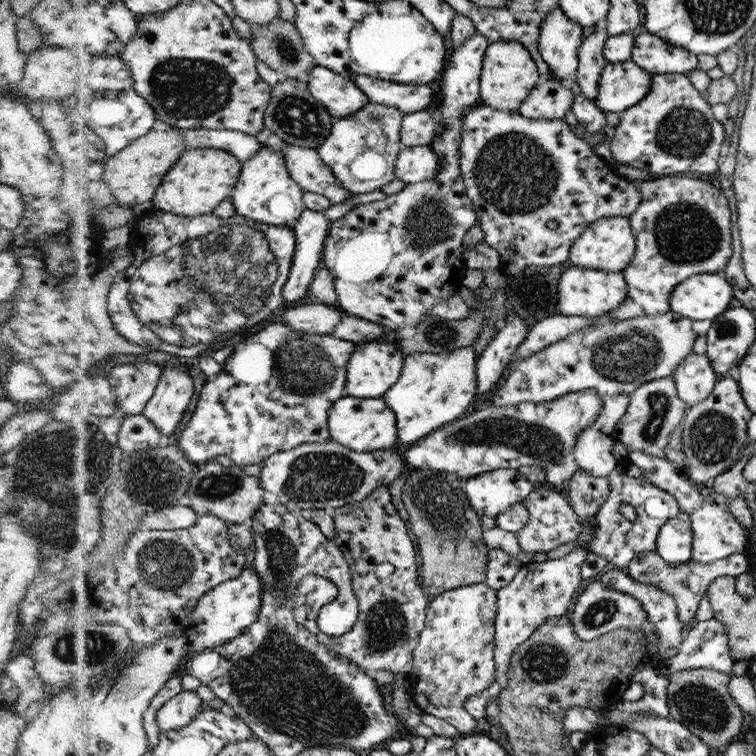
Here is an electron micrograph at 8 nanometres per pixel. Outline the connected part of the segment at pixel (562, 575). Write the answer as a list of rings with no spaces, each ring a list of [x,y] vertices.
[[[576,548],[575,552],[568,553],[560,559],[554,559],[539,563],[526,564],[516,573],[516,576],[504,587],[498,590],[498,616],[495,620],[495,666],[500,666],[500,678],[496,678],[491,688],[484,689],[482,693],[476,693],[468,700],[467,710],[477,719],[486,716],[486,707],[492,700],[496,700],[500,692],[510,680],[512,653],[520,645],[534,634],[550,616],[562,616],[566,614],[568,606],[574,600],[574,594],[578,592],[582,584],[580,566],[584,562],[587,551]]]

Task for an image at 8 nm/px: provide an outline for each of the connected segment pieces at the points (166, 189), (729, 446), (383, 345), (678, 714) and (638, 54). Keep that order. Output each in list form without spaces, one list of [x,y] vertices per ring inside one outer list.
[[[218,148],[188,149],[168,172],[154,202],[158,209],[172,214],[195,217],[214,213],[220,204],[233,196],[243,173],[243,163],[235,154]]]
[[[720,376],[713,393],[700,404],[688,407],[682,421],[682,451],[687,464],[680,468],[690,482],[709,486],[714,478],[735,465],[742,456],[743,447],[750,442],[749,425],[754,412],[743,398],[739,382]]]
[[[392,339],[368,341],[355,345],[347,363],[346,395],[354,398],[383,398],[395,387],[406,365],[406,355]]]
[[[709,668],[683,670],[669,675],[666,686],[669,716],[684,724],[709,747],[722,750],[744,724],[744,712],[738,708],[739,703],[735,698],[732,698],[730,682],[730,674]]]
[[[646,30],[635,36],[631,59],[635,63],[639,63],[639,65],[651,75],[688,73],[697,69],[699,64],[697,54],[686,50],[686,48],[674,46],[658,35],[649,33]]]

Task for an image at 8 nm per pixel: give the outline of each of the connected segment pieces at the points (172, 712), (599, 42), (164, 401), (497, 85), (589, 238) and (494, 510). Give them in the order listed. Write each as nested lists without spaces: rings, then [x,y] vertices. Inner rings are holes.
[[[185,690],[172,698],[158,715],[158,724],[165,731],[175,731],[192,724],[192,721],[204,712],[202,698],[196,691]]]
[[[600,23],[592,35],[583,39],[583,44],[579,48],[579,72],[575,81],[580,86],[580,92],[593,101],[596,101],[598,96],[598,82],[607,63],[603,48],[608,37],[604,24]]]
[[[178,364],[167,366],[155,398],[152,398],[144,414],[151,418],[172,442],[172,435],[180,428],[194,396],[196,396],[194,376]]]
[[[499,40],[487,46],[483,57],[483,74],[480,104],[491,106],[498,110],[516,111],[527,100],[528,93],[539,84],[541,74],[536,66],[531,51],[521,42]]]
[[[604,217],[592,224],[586,232],[576,238],[571,246],[568,262],[574,267],[620,272],[634,260],[638,248],[638,237],[634,233],[629,217]]]
[[[496,469],[488,473],[477,474],[465,480],[462,485],[467,491],[468,501],[476,512],[482,516],[496,518],[516,503],[523,502],[534,490],[532,482],[520,476],[516,469]]]

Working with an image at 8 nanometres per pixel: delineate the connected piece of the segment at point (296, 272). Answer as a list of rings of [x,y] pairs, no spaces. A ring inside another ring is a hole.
[[[307,209],[295,226],[299,249],[296,250],[290,280],[284,288],[284,297],[289,307],[295,302],[304,302],[311,294],[310,286],[323,267],[324,242],[330,224],[324,212]]]

